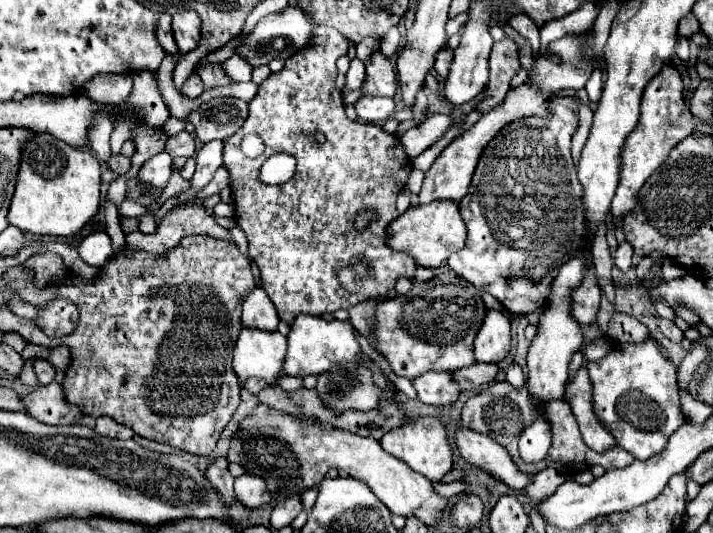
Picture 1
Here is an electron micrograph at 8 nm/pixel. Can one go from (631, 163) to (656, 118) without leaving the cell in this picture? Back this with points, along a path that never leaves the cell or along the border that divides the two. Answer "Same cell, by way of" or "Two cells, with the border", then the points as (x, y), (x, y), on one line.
Same cell, by way of (634, 154)

